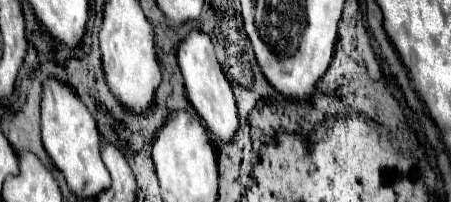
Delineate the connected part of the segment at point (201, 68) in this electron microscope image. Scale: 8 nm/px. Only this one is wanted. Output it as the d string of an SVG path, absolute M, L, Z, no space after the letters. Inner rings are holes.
M192 30L178 48L178 64L180 64L180 72L184 76L186 96L188 96L190 104L194 106L198 116L206 122L206 128L210 130L210 134L216 140L230 142L238 130L238 110L236 110L236 100L234 100L232 88L226 82L226 76L216 60L210 36L204 32Z

